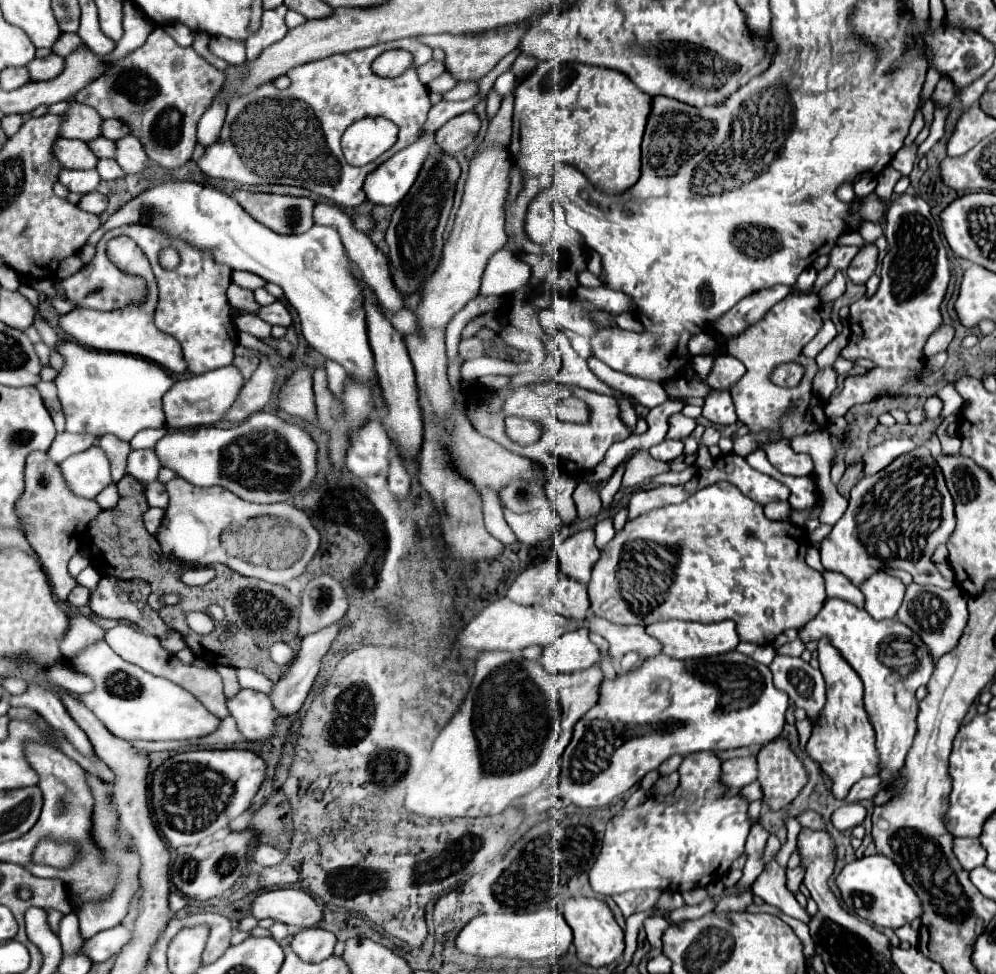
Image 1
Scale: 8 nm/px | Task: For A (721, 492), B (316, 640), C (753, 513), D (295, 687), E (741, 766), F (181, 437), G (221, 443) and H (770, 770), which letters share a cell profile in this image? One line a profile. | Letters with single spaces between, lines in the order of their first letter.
A C
B D
E
F G
H

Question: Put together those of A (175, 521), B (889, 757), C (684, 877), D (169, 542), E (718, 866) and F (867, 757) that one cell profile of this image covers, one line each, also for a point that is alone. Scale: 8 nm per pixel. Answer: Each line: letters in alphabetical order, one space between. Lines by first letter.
A D
B
C E
F

